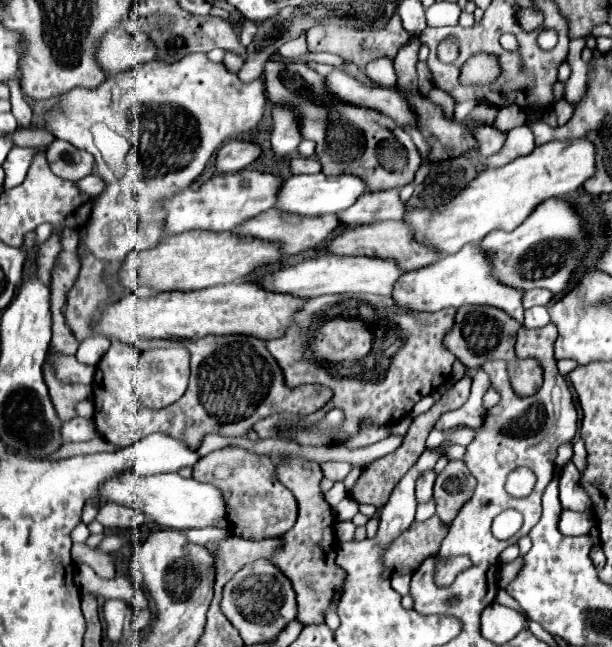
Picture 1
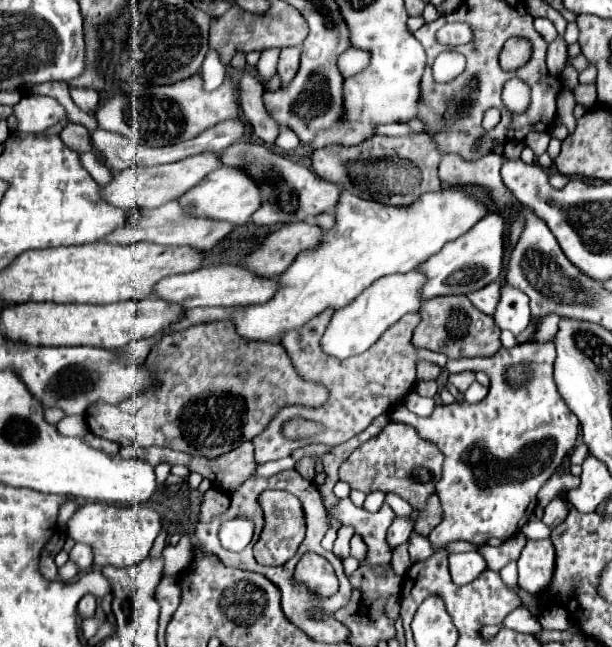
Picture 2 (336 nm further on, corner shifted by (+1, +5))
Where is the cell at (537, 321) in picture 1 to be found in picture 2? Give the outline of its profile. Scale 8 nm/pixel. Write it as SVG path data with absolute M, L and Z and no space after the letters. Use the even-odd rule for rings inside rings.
M505 283L499 307L493 313L493 317L501 329L509 329L513 335L517 335L531 321L531 309L529 309L527 295L523 295L519 289Z

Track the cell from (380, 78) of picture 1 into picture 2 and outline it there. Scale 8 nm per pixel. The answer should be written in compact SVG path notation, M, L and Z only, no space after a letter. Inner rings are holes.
M351 47L347 49L341 57L339 57L339 71L343 73L343 77L353 77L359 71L363 71L367 65L371 63L371 53L367 49L359 49L359 47Z

